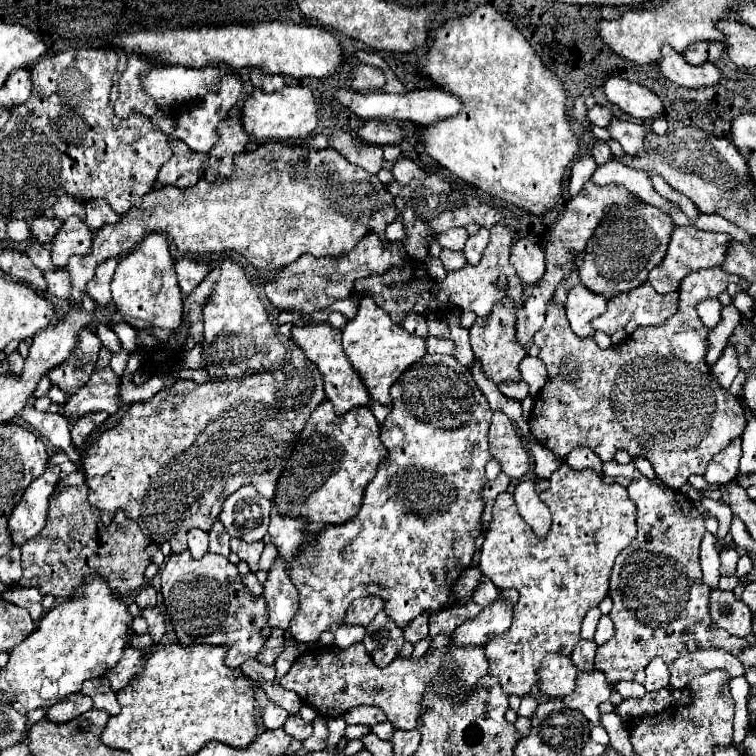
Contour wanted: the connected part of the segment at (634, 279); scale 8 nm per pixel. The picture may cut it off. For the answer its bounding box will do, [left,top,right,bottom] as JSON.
[579,203,675,299]

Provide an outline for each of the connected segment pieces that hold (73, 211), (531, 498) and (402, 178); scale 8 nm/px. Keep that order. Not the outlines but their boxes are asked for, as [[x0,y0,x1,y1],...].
[[45,195,85,221],[513,481,551,538],[393,159,415,185]]

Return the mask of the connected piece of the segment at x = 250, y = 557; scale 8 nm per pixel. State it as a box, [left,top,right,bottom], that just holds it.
[231,537,265,573]

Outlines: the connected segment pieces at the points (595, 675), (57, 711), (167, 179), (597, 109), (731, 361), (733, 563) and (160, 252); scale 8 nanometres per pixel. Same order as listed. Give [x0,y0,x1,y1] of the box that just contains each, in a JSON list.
[[563,669,613,725],[47,693,93,723],[157,141,209,189],[587,105,613,127],[711,347,741,389],[721,547,739,575],[111,233,183,331]]

